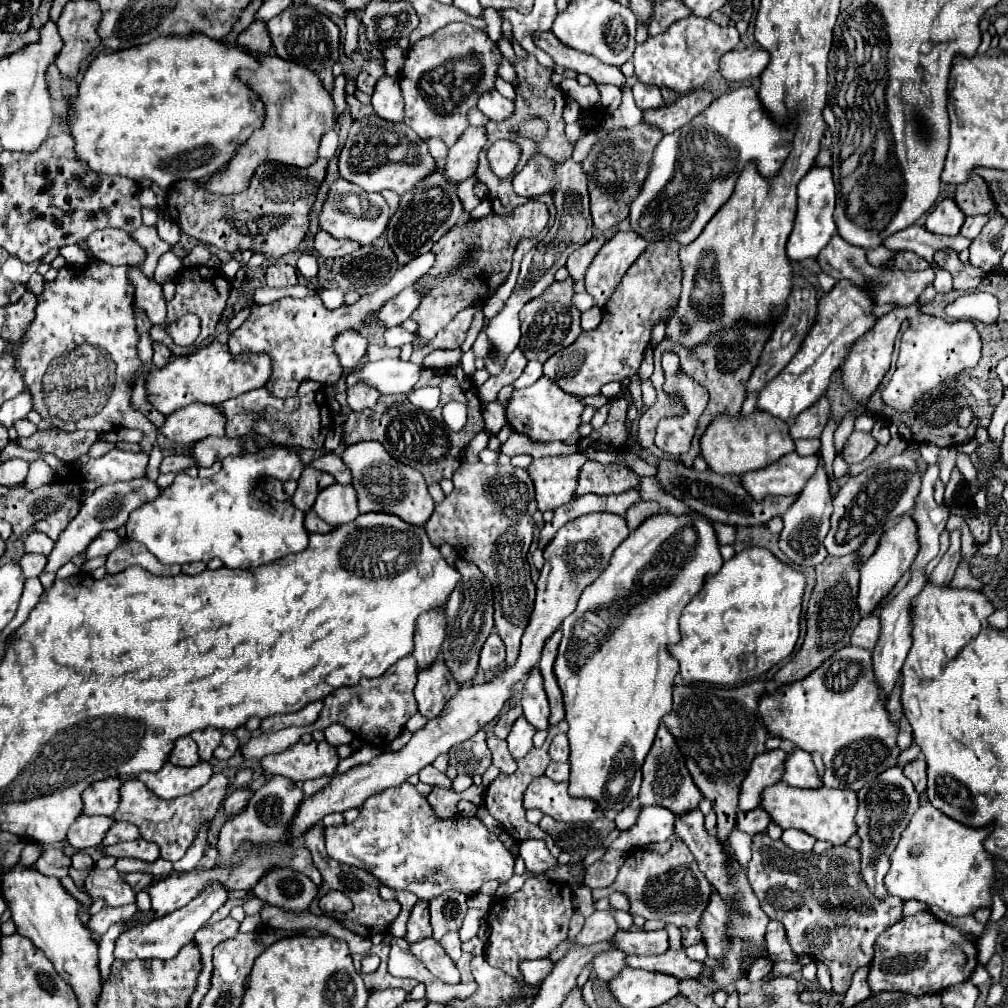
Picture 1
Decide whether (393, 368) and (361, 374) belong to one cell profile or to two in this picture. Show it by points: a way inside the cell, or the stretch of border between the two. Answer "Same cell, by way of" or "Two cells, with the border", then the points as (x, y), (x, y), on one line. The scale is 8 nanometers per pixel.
Same cell, by way of (377, 373)

